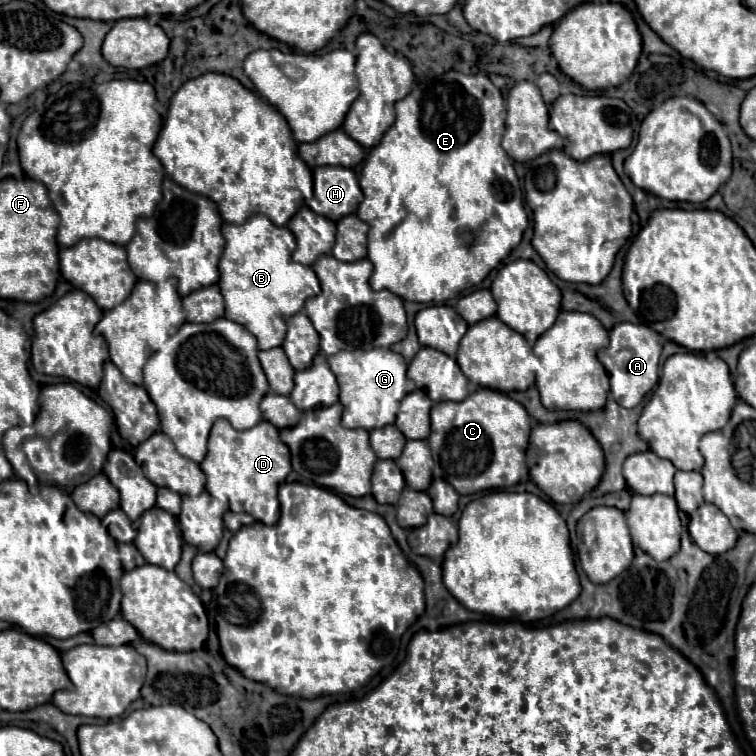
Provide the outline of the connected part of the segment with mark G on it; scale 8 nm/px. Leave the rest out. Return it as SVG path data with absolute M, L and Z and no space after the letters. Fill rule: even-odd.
M370 349L370 351L340 351L326 357L328 367L340 385L340 403L344 405L342 425L348 429L378 429L396 421L400 401L416 389L406 377L406 361L400 353L390 349Z

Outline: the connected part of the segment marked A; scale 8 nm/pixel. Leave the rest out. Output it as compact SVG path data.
M623 322L610 331L608 347L598 351L598 361L610 375L610 393L622 407L636 407L648 391L652 391L658 383L658 363L662 353L662 337L646 327Z

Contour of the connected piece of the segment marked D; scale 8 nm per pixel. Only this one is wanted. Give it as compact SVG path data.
M218 419L210 431L208 455L200 463L206 475L204 491L218 501L228 503L228 511L250 513L264 525L274 525L280 517L278 485L292 471L290 449L280 441L278 429L272 423L260 421L252 429L238 431L226 419Z

